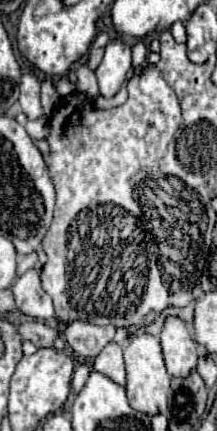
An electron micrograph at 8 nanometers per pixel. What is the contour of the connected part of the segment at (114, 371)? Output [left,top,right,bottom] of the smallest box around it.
[93,342,125,384]

